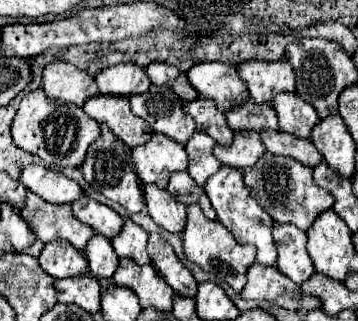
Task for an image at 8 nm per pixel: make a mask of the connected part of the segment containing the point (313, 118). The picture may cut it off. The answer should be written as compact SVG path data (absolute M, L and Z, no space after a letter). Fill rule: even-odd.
M279 94L273 100L273 108L279 116L279 128L299 138L311 138L311 130L319 124L319 116L311 104L297 94Z

